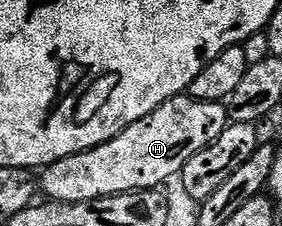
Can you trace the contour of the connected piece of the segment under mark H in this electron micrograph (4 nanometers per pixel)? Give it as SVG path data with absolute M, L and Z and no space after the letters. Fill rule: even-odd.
M181 94L167 100L158 110L146 114L146 118L138 118L122 134L110 138L102 146L94 146L82 154L70 154L70 158L62 158L62 162L54 162L50 167L43 169L38 176L38 184L49 201L61 204L62 202L90 202L103 196L113 196L123 192L141 192L147 188L159 189L168 179L179 177L184 171L186 162L198 154L206 146L210 146L222 134L222 130L228 127L228 109L223 103L202 102L195 100L193 96Z

